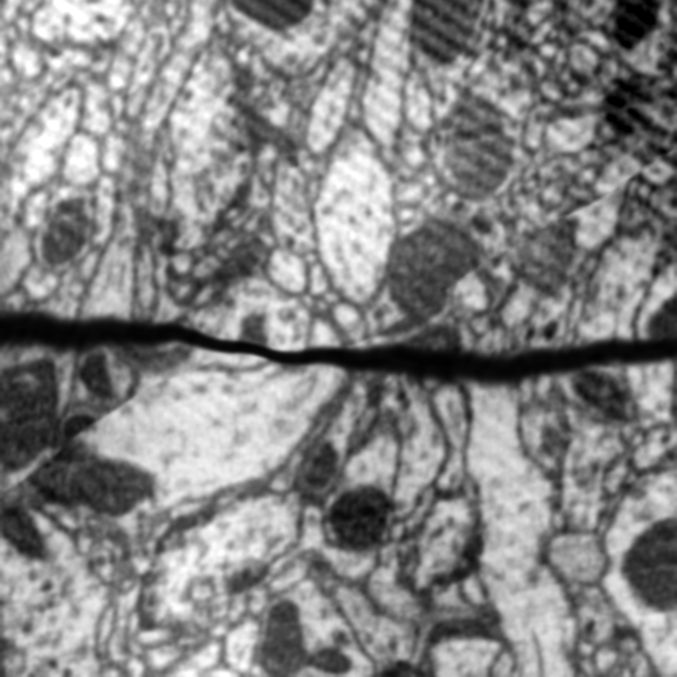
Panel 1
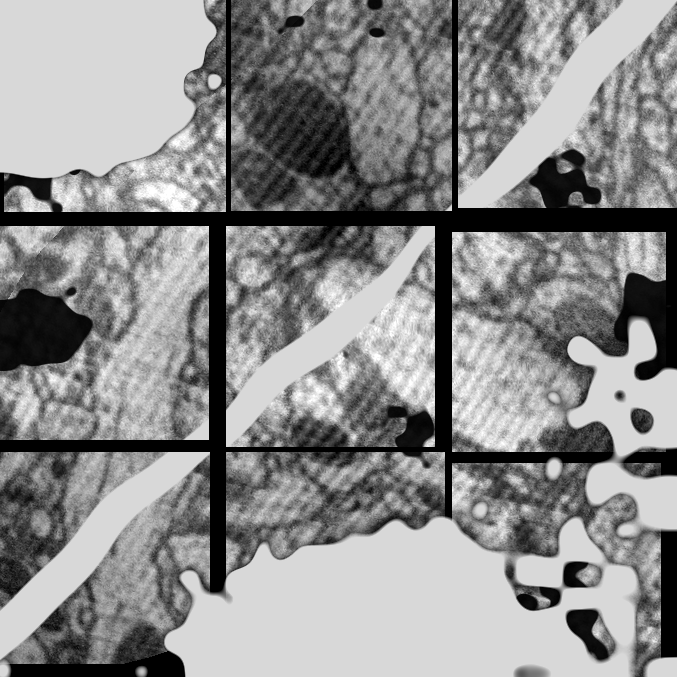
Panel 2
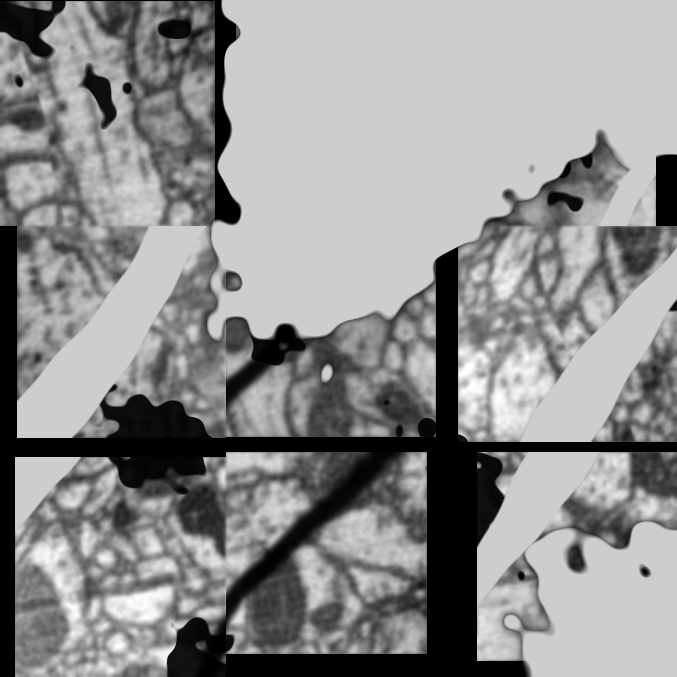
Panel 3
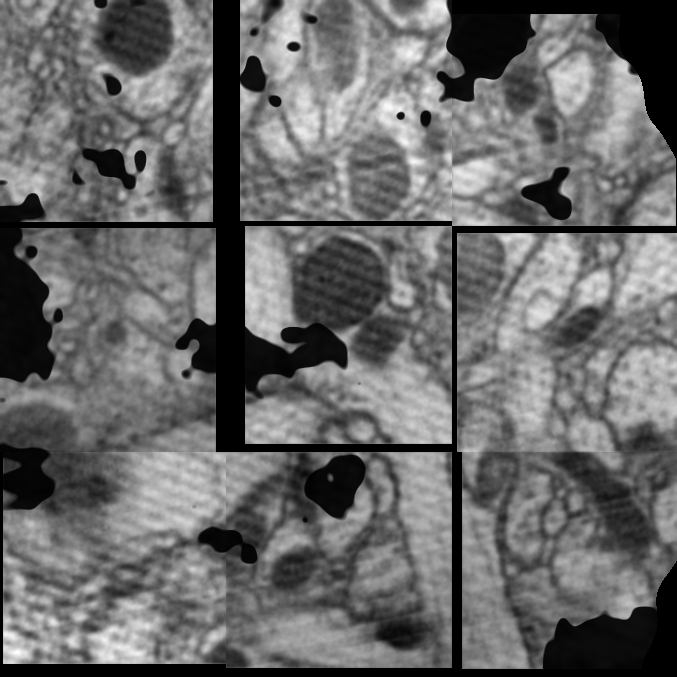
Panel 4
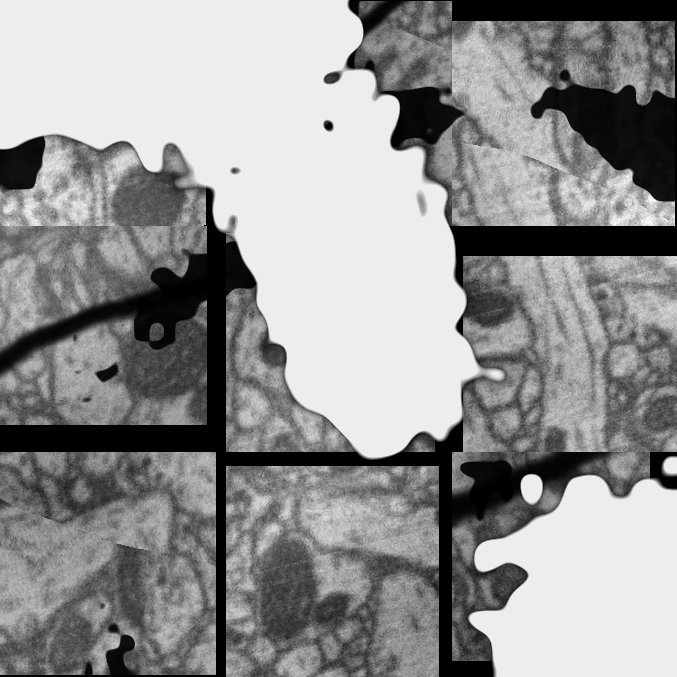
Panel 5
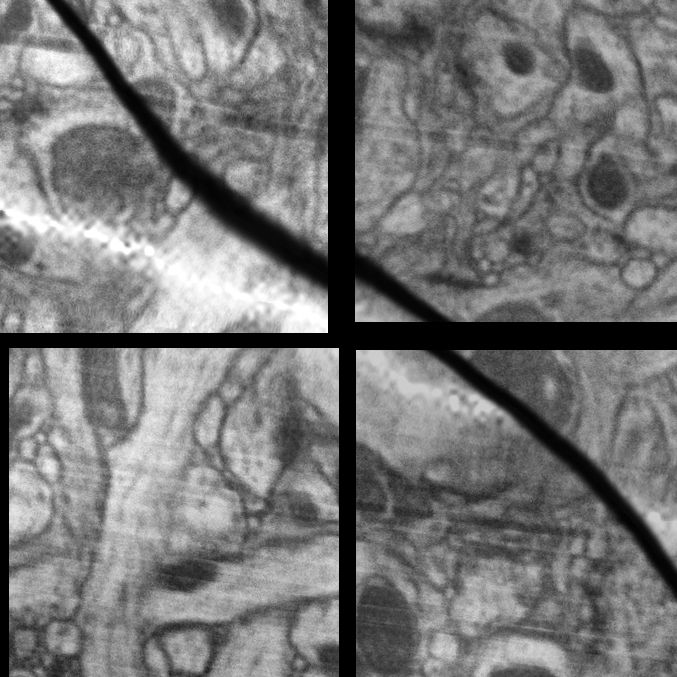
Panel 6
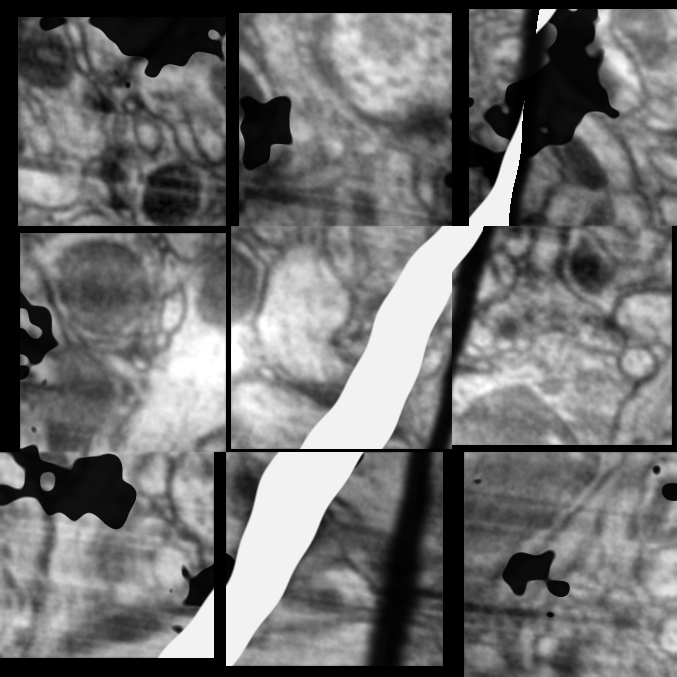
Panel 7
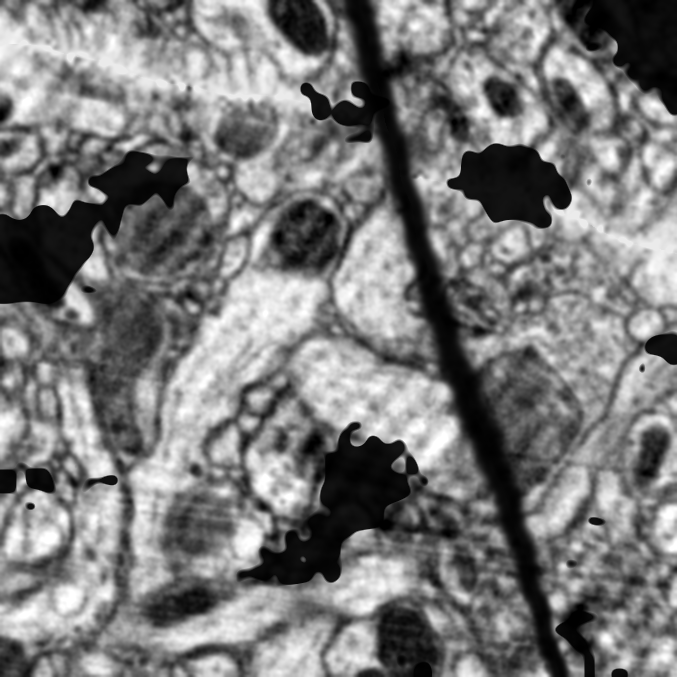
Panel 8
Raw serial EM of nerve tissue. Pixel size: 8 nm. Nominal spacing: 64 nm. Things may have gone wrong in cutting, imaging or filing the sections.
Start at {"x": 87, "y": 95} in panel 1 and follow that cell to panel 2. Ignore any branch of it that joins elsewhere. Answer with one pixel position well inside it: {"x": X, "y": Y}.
{"x": 671, "y": 49}

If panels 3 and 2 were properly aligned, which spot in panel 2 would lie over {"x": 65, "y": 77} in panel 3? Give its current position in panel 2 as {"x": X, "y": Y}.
{"x": 163, "y": 386}

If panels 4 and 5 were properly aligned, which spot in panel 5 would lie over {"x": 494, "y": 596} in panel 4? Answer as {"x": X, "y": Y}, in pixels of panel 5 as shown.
{"x": 566, "y": 266}

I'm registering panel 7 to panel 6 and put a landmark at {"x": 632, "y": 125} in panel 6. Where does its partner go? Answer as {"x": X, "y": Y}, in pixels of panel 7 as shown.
{"x": 633, "y": 223}

